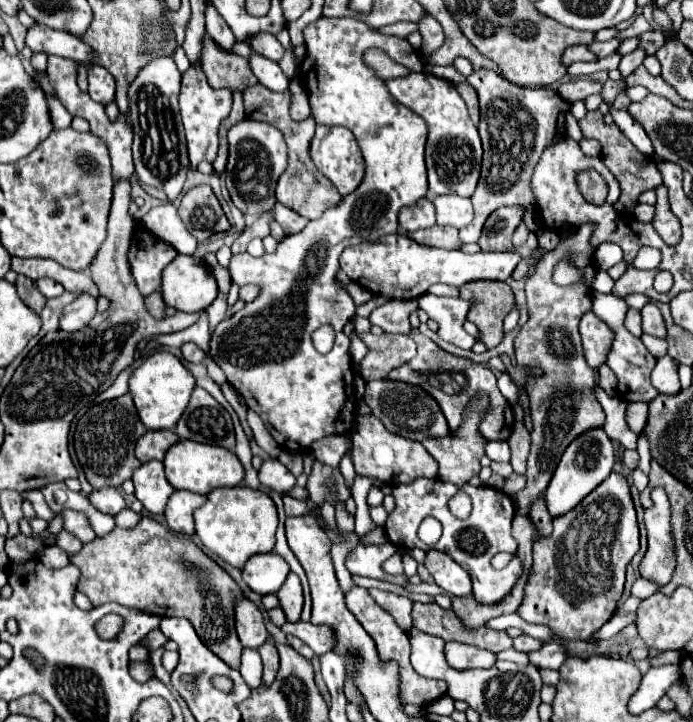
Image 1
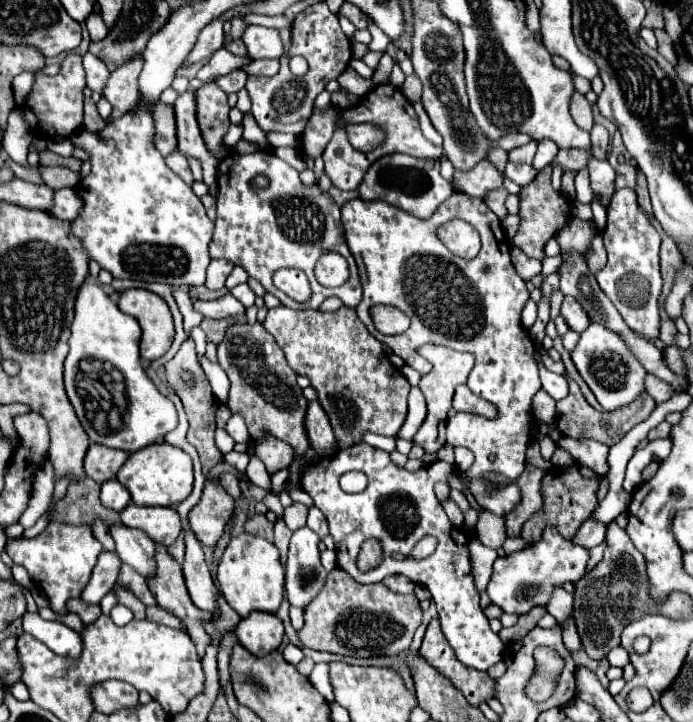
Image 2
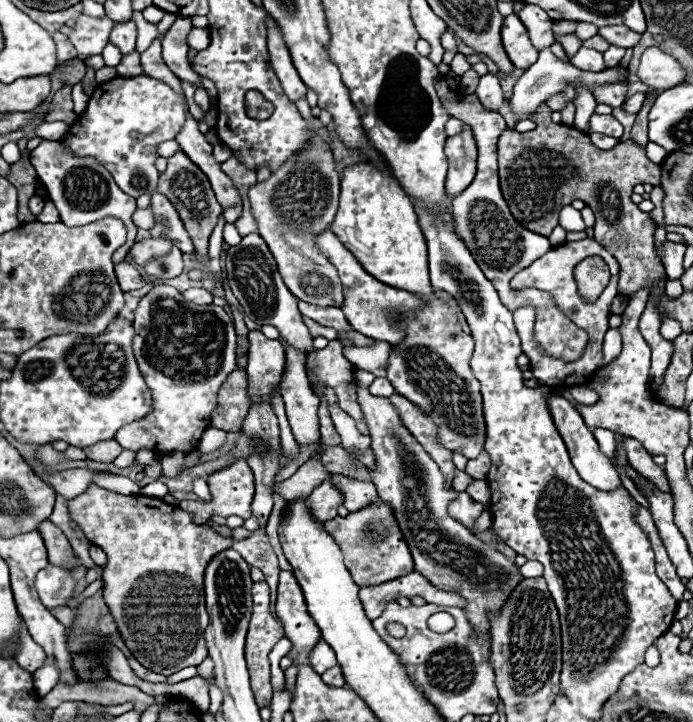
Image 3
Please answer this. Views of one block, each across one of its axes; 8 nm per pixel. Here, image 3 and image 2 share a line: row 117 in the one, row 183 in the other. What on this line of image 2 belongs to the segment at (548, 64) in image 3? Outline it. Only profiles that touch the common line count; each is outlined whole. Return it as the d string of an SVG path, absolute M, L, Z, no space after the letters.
M508 162L506 164L506 172L504 172L512 182L516 182L518 186L528 186L530 182L534 182L536 178L536 168L530 166L530 164L514 164L514 162Z

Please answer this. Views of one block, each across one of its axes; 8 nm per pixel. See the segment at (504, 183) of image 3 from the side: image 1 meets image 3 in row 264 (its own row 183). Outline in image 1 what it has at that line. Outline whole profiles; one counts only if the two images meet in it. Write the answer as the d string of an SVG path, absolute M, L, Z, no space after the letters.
M594 110L594 112L588 112L580 122L580 128L584 132L584 138L596 138L600 144L602 144L602 160L604 164L610 168L610 172L616 176L616 180L620 182L620 188L622 188L622 194L618 198L618 202L614 204L614 208L618 212L630 212L636 204L638 204L638 196L644 192L644 190L650 190L650 188L658 188L662 184L662 176L656 168L656 162L650 158L650 156L644 156L642 152L638 152L632 142L620 132L620 128L616 124L604 124L602 120L602 112L600 110Z

